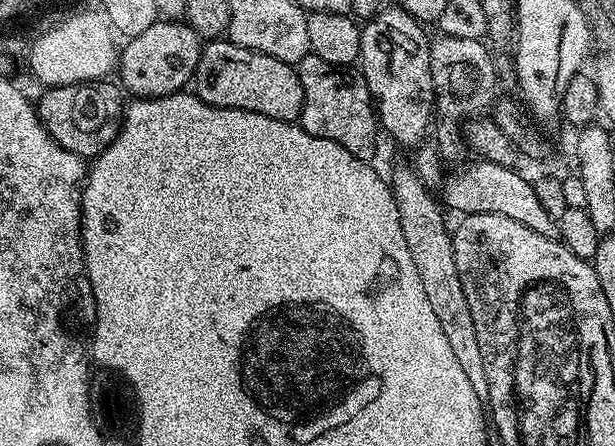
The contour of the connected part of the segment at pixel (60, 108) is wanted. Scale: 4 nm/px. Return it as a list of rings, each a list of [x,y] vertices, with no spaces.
[[[103,78],[84,84],[56,84],[43,91],[46,93],[36,100],[38,117],[55,144],[64,146],[64,150],[77,156],[93,158],[114,141],[122,129],[124,99],[122,100],[123,93],[119,85],[109,84],[110,82]]]

